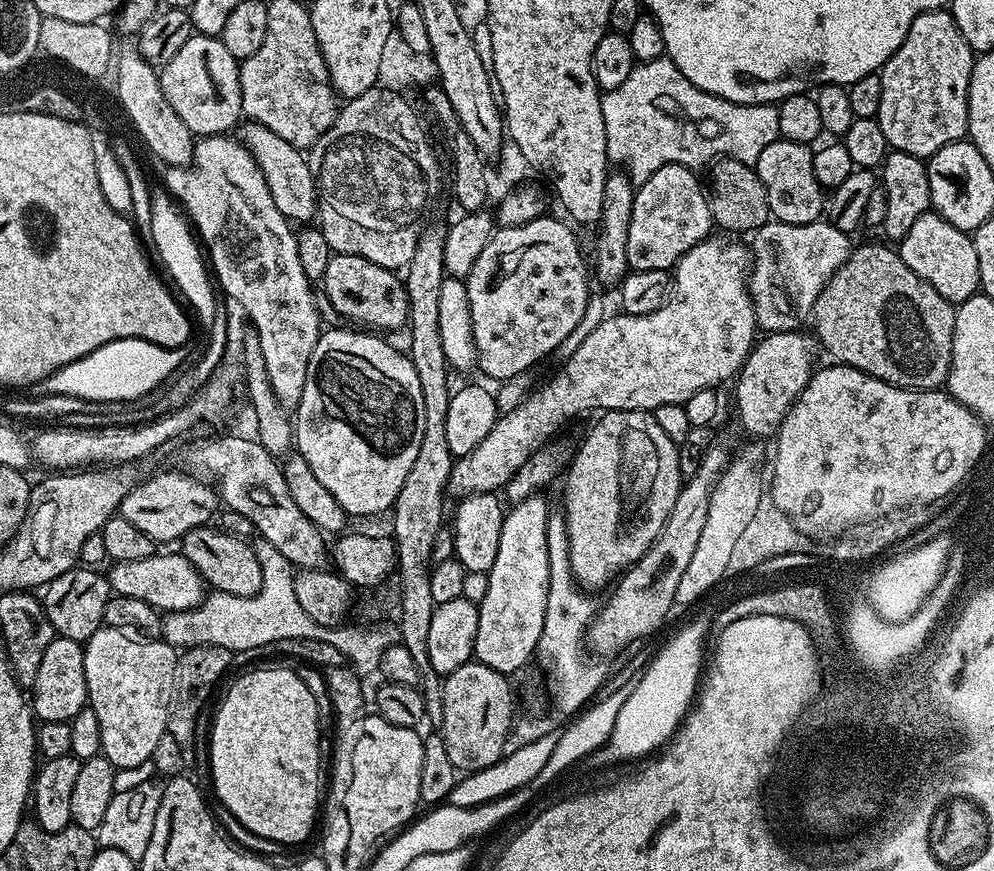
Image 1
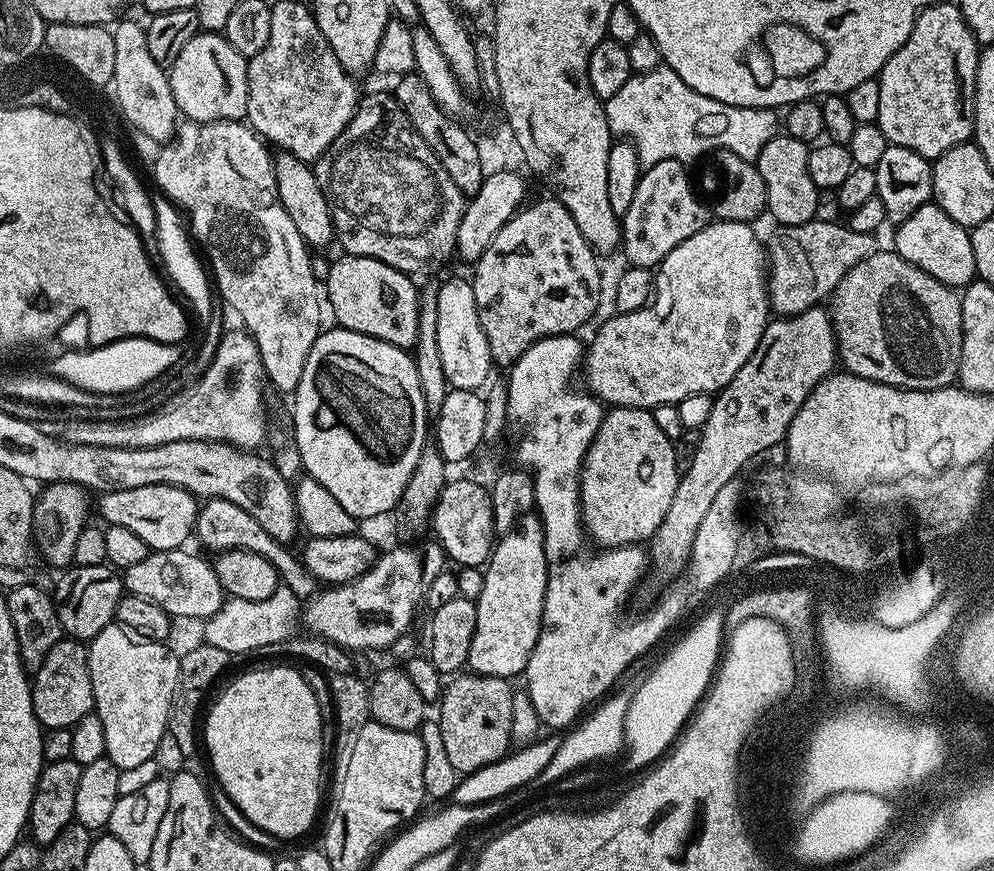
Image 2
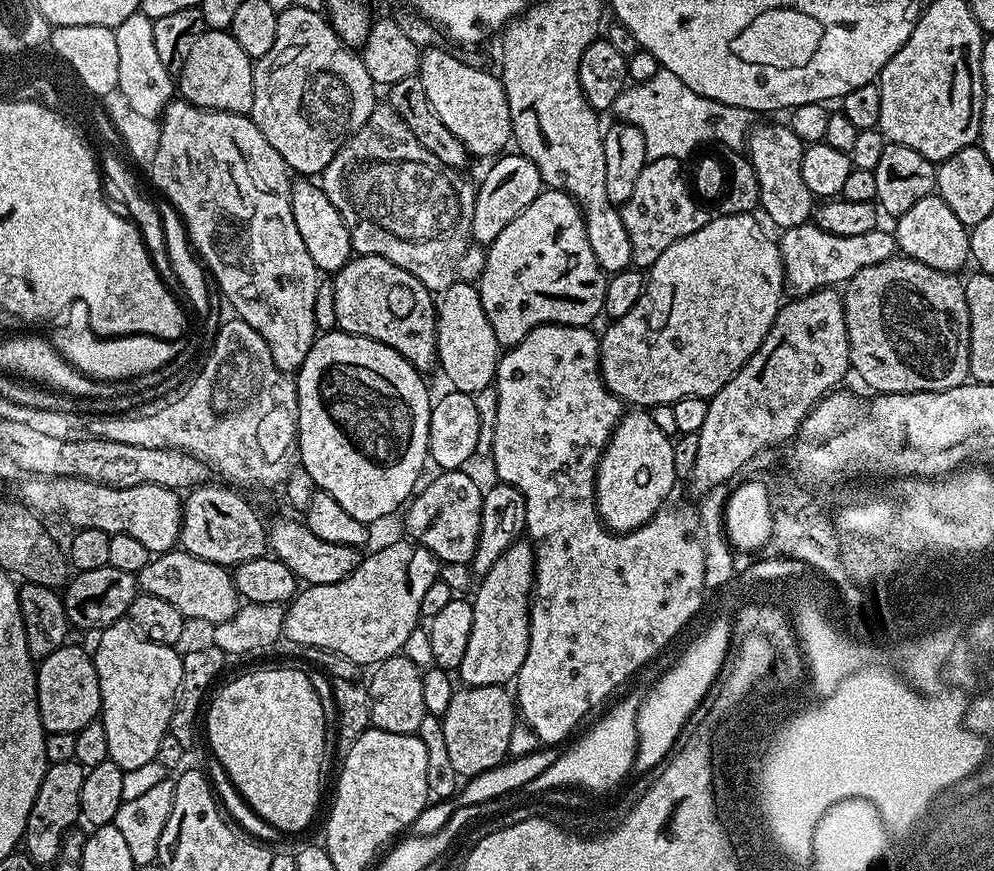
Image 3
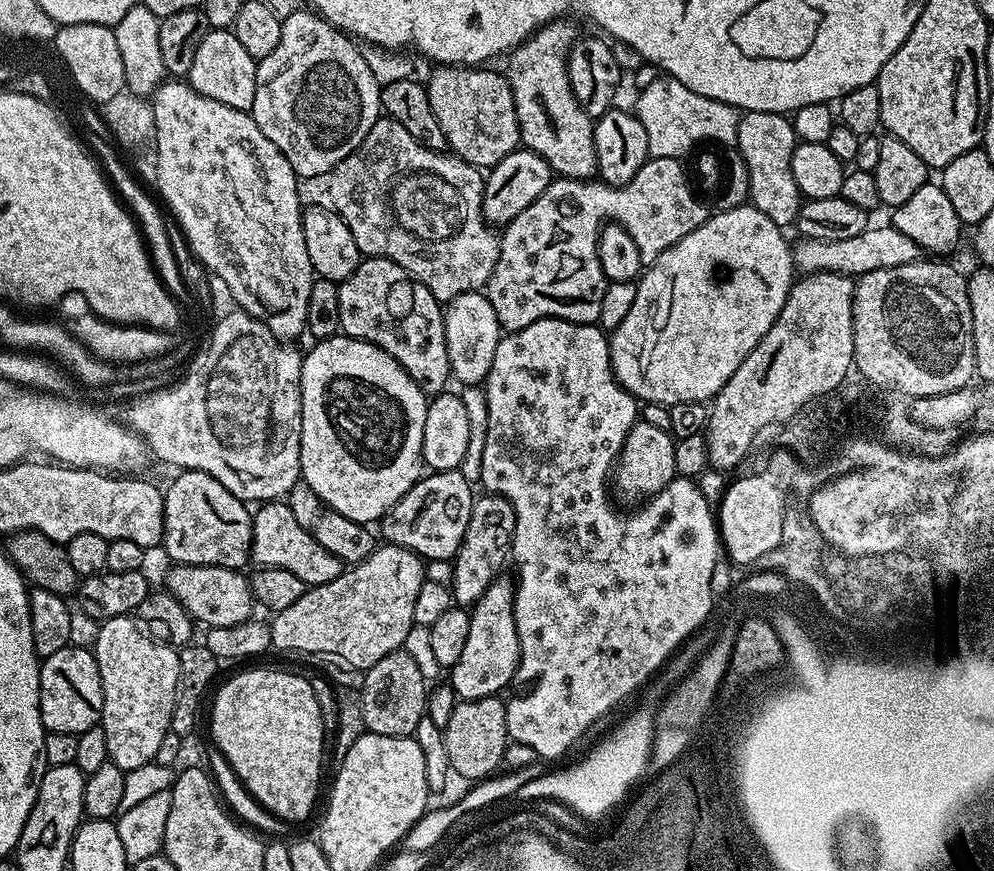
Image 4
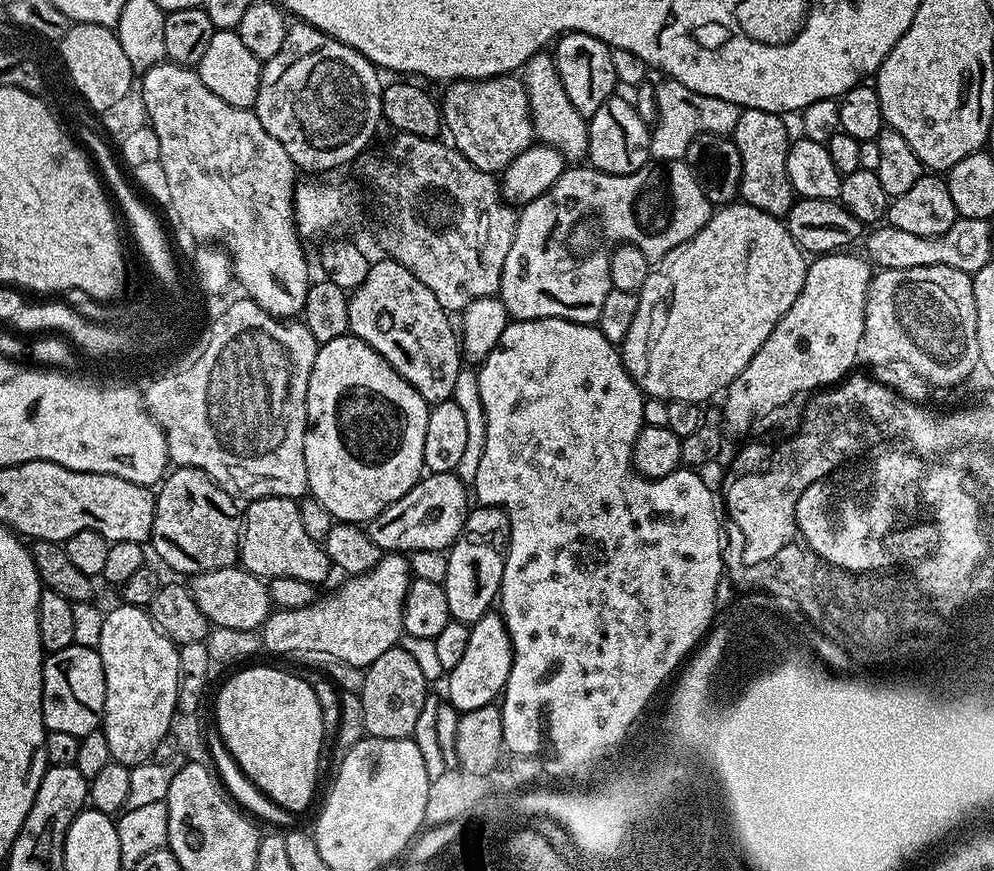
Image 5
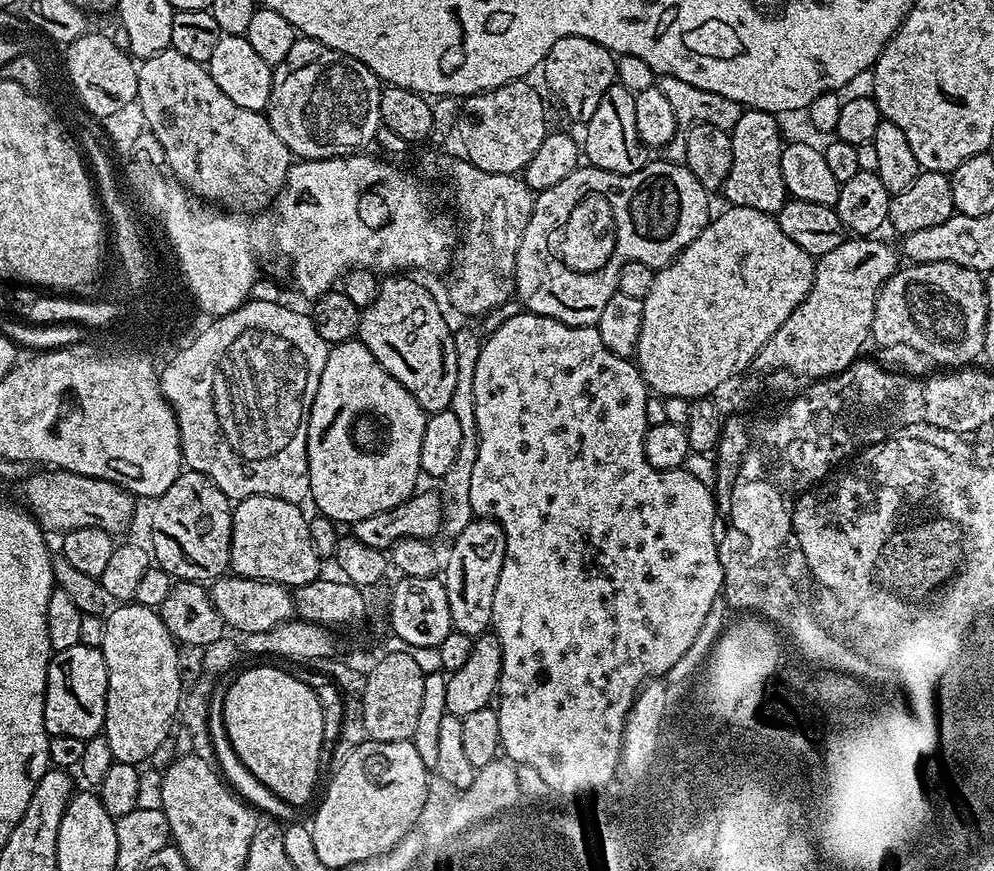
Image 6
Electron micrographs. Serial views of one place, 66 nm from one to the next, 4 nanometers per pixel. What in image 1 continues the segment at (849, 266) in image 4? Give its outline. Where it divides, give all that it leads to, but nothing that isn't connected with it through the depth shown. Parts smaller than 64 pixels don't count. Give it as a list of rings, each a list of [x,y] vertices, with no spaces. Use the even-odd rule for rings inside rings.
[[[819,219],[813,224],[782,224],[769,222],[762,225],[751,237],[750,271],[747,273],[748,293],[752,295],[752,305],[756,315],[756,327],[769,332],[794,332],[801,327],[800,323],[807,321],[812,315],[812,307],[822,294],[826,282],[848,260],[850,251],[849,233],[838,230]]]

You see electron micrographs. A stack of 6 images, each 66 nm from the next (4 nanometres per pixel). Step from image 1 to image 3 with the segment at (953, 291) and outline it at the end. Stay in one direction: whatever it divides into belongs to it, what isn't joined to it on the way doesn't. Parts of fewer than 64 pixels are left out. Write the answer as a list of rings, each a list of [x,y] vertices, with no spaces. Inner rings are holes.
[[[933,194],[926,198],[914,202],[906,214],[895,217],[894,235],[896,237],[896,247],[903,255],[912,260],[922,262],[934,270],[943,272],[959,273],[960,267],[970,260],[970,232],[962,222],[958,222],[958,217],[950,206],[940,195]]]

